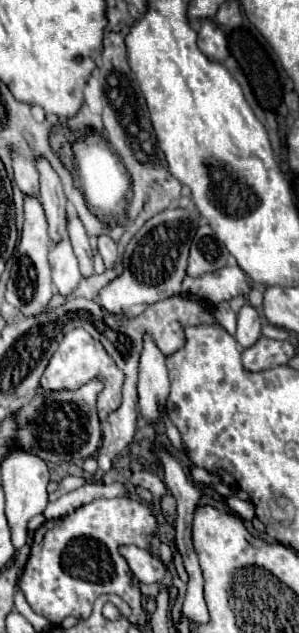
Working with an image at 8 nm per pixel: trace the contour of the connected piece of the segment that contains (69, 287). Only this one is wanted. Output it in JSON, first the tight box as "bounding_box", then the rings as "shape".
{"bounding_box":[49,239,83,297],"shape":[[[63,239],[55,247],[51,247],[49,263],[53,267],[53,285],[57,287],[57,293],[63,297],[73,295],[73,291],[81,283],[83,275],[79,273],[75,253],[71,249],[69,239]]]}

